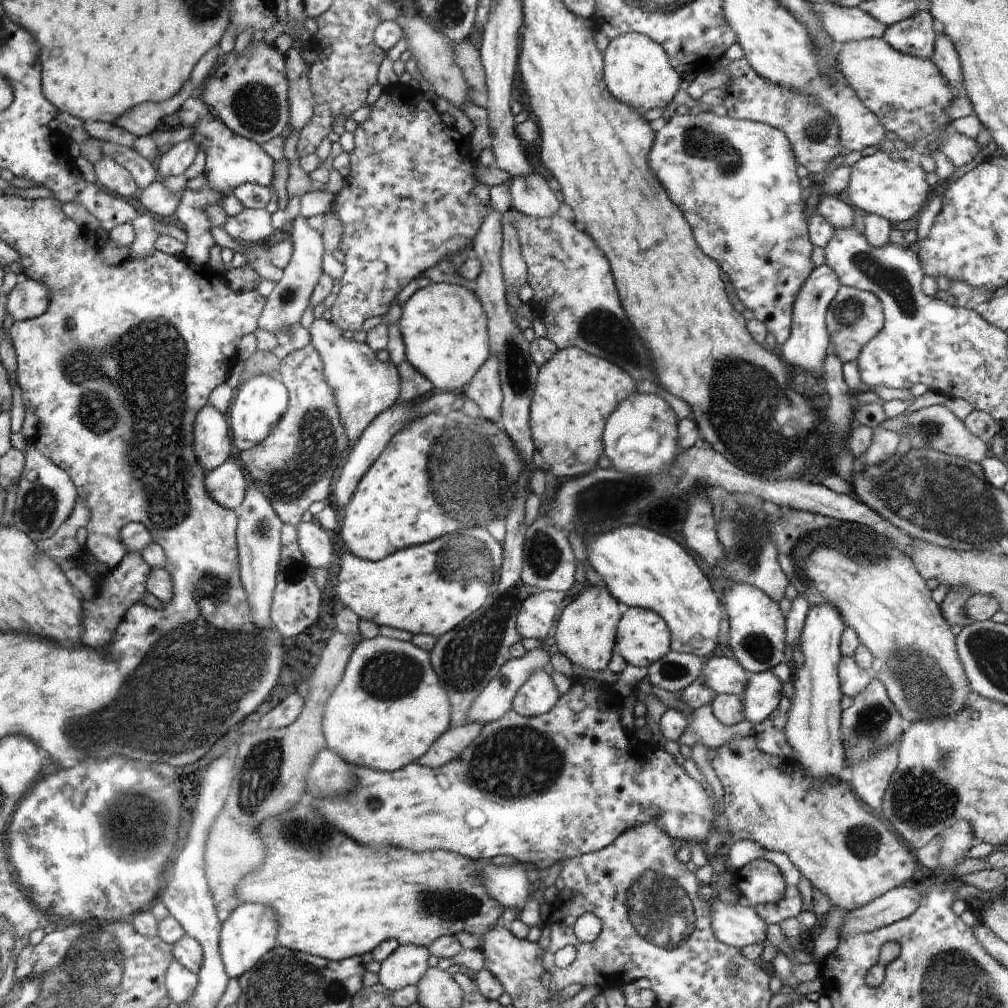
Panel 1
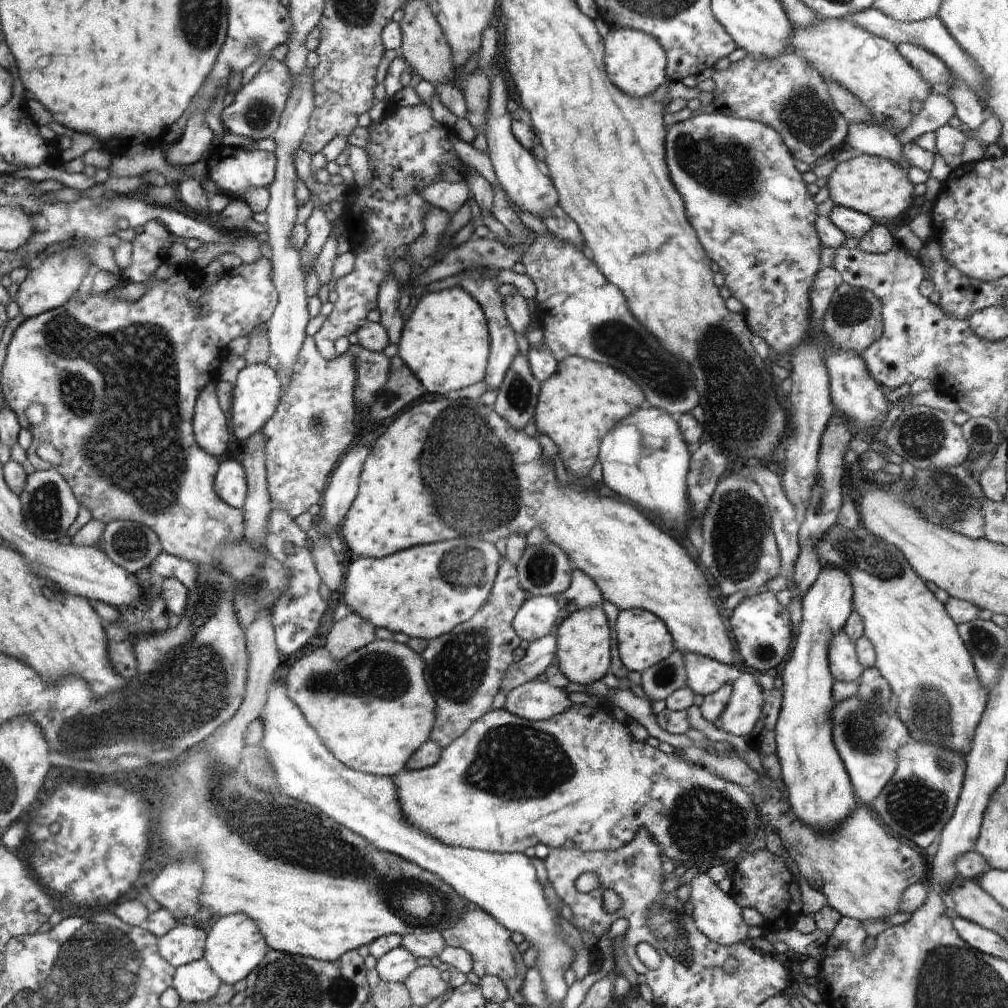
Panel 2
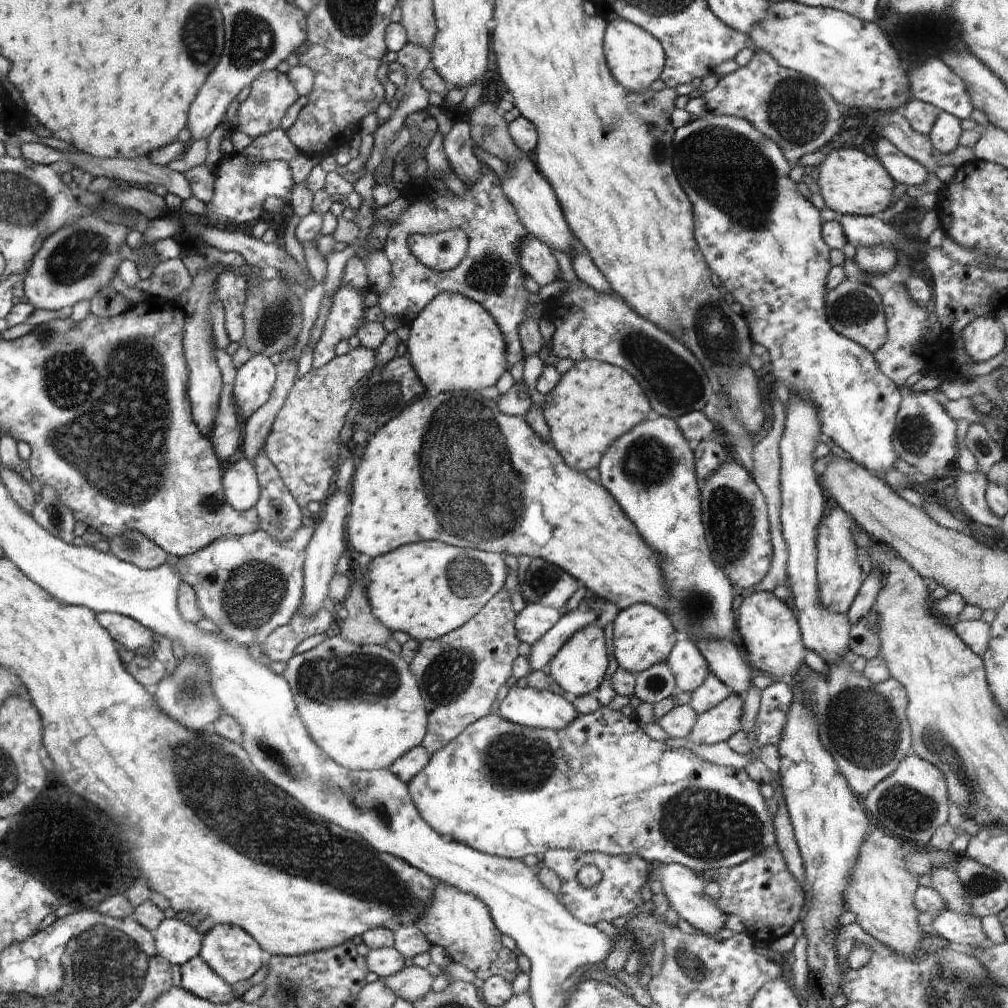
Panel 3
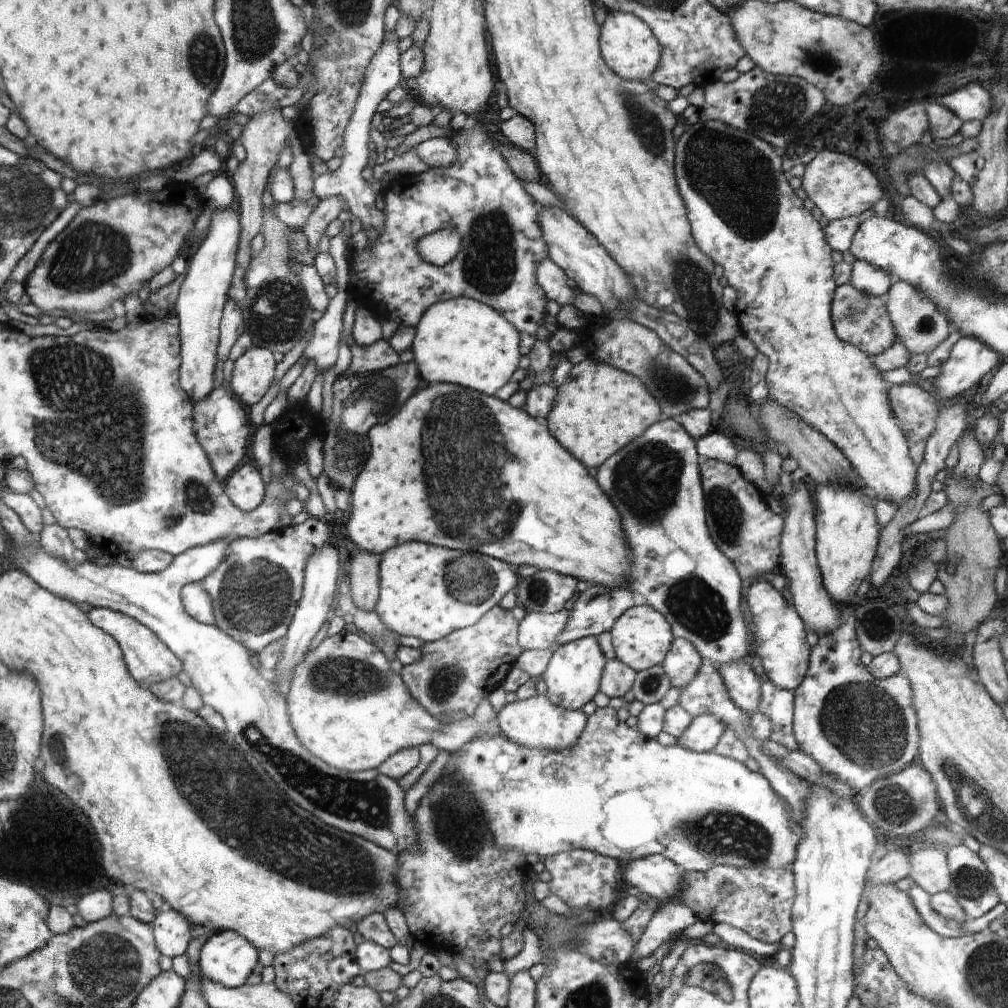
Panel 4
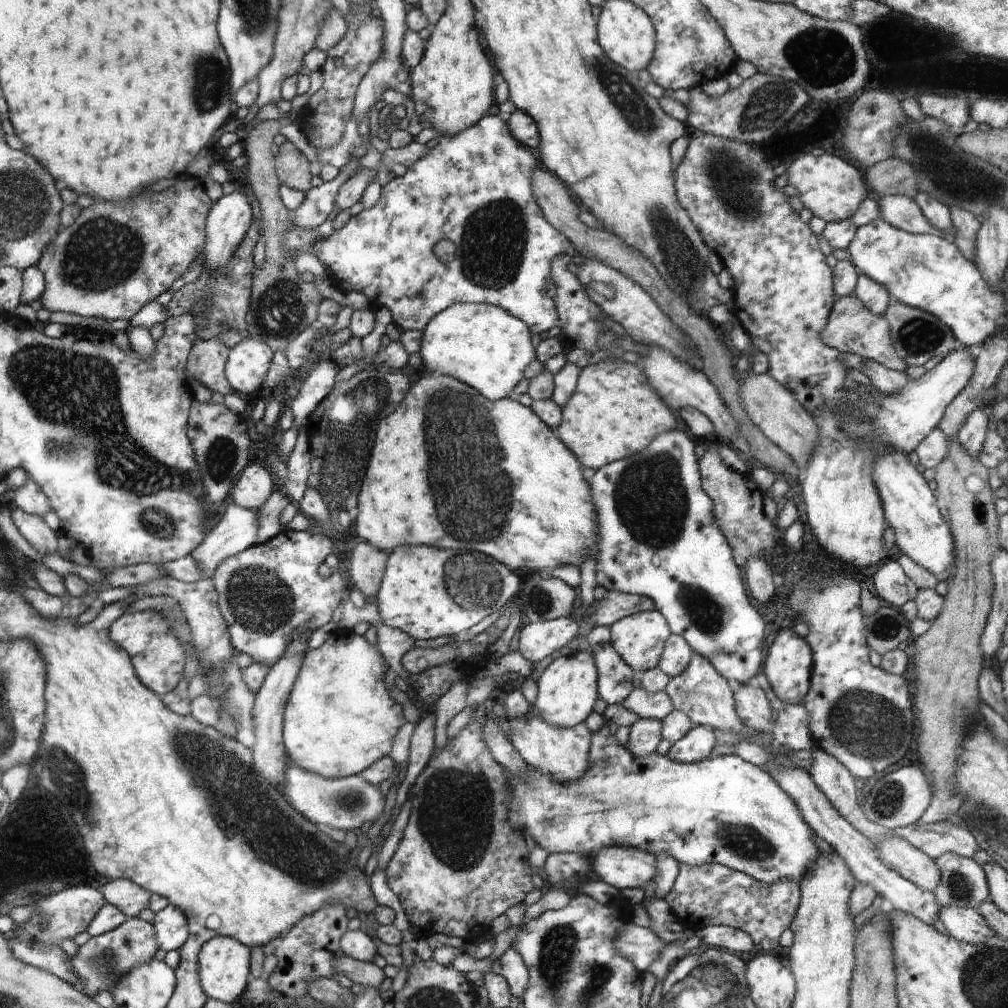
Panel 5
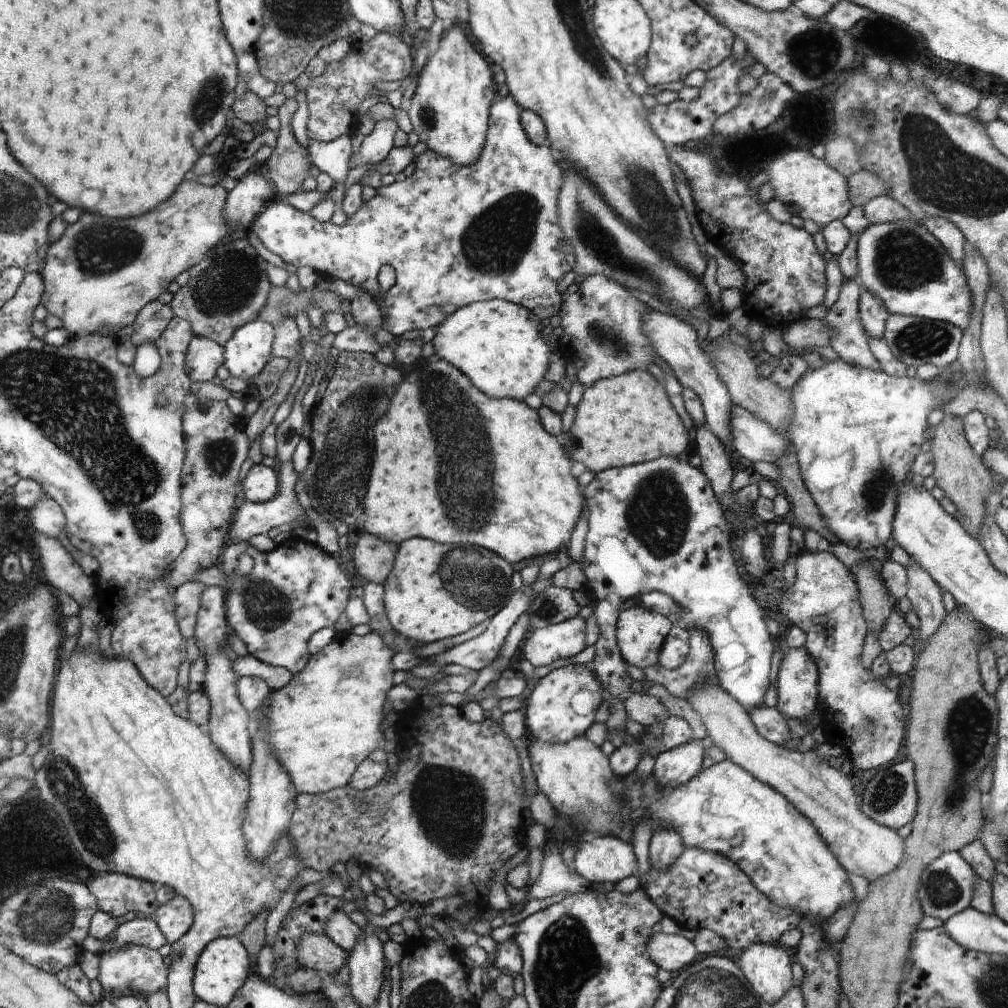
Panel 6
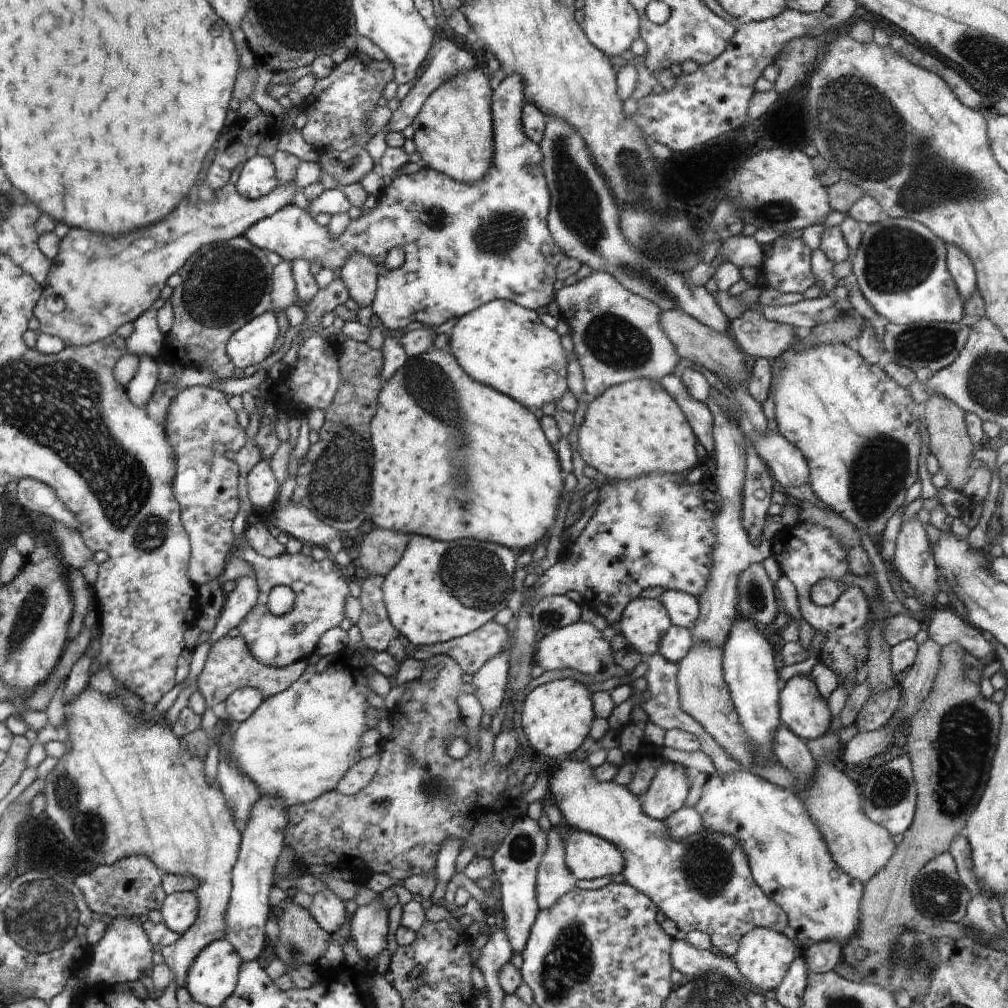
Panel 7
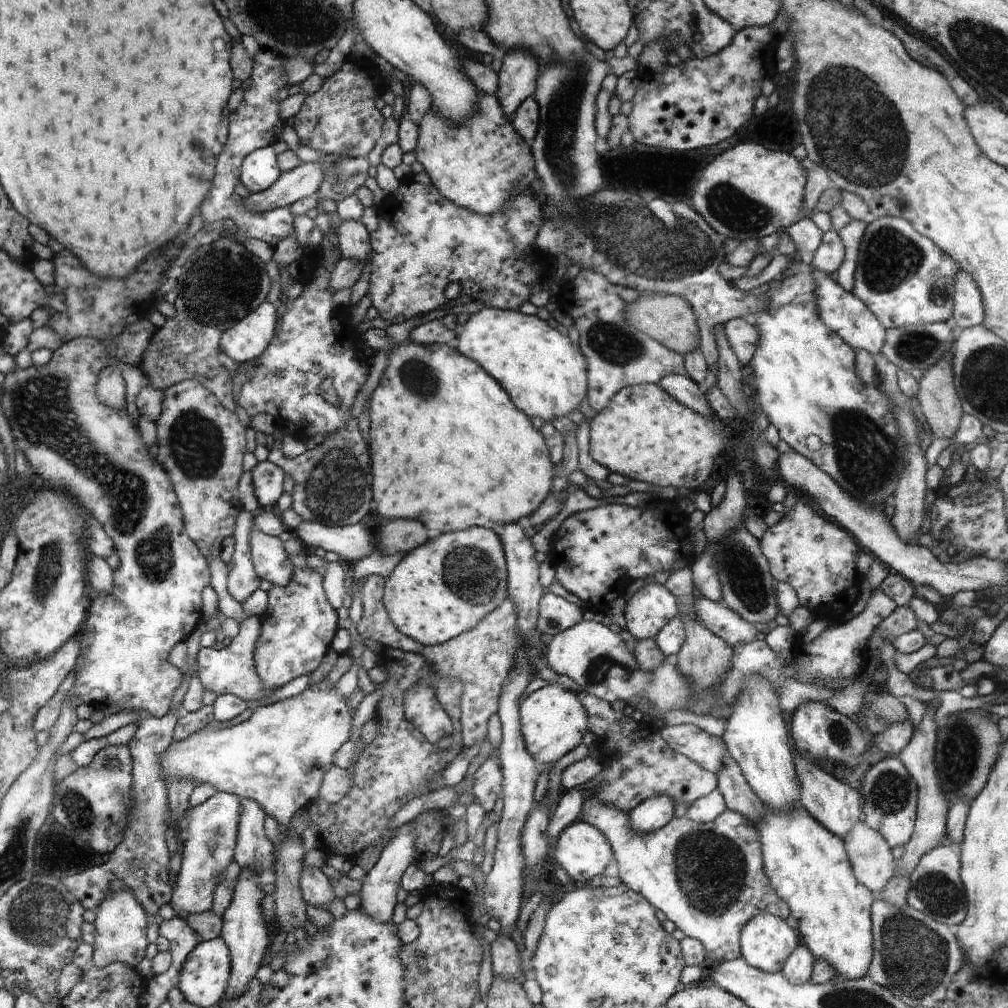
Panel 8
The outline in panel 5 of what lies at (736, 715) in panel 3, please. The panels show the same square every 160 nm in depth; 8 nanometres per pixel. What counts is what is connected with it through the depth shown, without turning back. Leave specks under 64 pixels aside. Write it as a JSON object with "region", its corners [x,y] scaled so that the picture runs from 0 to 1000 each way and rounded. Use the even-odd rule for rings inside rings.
{"region":[[[698,719],[686,722],[673,736],[670,736],[662,749],[678,757],[694,756],[702,752],[711,739],[706,723]]]}

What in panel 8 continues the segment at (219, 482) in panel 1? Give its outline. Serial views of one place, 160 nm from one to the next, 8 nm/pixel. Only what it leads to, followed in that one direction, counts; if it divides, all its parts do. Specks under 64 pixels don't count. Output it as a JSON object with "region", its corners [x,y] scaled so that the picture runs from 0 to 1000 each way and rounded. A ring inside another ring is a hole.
{"region":[[[263,457],[254,460],[249,470],[258,505],[273,505],[276,495],[280,492],[280,480],[282,480],[282,472],[284,472],[280,468],[280,464]]]}

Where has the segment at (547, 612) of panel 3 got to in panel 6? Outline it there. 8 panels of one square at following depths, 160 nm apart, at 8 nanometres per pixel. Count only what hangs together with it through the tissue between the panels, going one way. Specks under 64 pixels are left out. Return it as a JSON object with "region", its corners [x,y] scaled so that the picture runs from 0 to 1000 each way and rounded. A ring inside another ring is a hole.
{"region":[[[575,612],[531,623],[520,635],[518,649],[533,665],[554,653],[567,653],[581,643],[580,623],[580,615]]]}

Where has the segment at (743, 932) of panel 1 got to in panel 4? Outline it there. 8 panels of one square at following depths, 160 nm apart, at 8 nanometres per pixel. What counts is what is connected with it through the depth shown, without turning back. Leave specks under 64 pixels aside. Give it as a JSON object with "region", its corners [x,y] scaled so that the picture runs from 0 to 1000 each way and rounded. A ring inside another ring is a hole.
{"region":[[[649,847],[642,851],[631,851],[618,856],[616,871],[622,879],[633,881],[635,885],[646,891],[653,891],[654,895],[669,892],[675,883],[678,863],[669,855],[655,847]]]}

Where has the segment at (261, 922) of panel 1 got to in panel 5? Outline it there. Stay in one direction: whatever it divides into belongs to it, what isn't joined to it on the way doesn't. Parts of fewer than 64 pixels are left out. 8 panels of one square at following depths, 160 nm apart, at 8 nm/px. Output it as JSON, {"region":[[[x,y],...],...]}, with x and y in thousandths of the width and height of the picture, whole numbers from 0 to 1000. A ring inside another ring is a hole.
{"region":[[[216,928],[204,935],[198,944],[198,973],[200,982],[207,991],[231,995],[243,984],[246,975],[248,939],[236,932]]]}

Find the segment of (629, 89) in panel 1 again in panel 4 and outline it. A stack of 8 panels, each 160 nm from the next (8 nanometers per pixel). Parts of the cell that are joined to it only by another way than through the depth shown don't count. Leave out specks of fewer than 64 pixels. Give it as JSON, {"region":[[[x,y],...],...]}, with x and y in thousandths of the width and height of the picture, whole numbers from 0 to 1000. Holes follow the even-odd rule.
{"region":[[[615,10],[602,11],[602,14],[595,28],[595,50],[605,69],[627,80],[639,81],[647,76],[656,60],[657,48],[646,29],[631,14]]]}

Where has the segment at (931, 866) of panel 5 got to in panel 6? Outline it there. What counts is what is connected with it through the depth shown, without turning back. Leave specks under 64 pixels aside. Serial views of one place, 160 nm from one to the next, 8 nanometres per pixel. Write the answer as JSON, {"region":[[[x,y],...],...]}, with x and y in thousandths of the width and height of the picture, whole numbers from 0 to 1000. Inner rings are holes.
{"region":[[[694,680],[689,685],[681,694],[694,708],[701,724],[701,735],[716,742],[722,753],[742,764],[748,772],[777,788],[785,799],[803,812],[837,862],[859,871],[870,871],[892,858],[898,833],[887,822],[861,812],[849,798],[853,792],[845,782],[843,771],[815,755],[821,750],[838,748],[829,736],[818,736],[810,746],[779,743],[760,734],[746,718],[741,704],[716,682]]]}

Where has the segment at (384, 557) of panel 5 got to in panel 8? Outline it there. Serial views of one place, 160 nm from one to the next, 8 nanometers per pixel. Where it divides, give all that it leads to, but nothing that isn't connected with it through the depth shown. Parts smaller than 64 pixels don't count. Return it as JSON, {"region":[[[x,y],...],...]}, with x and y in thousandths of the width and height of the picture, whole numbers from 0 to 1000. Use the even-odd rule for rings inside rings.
{"region":[[[387,516],[387,518],[381,520],[381,523],[377,526],[375,542],[381,546],[380,551],[401,551],[402,549],[412,546],[415,542],[419,542],[421,538],[425,538],[427,533],[428,529],[423,525],[423,522],[417,520],[415,516]]]}

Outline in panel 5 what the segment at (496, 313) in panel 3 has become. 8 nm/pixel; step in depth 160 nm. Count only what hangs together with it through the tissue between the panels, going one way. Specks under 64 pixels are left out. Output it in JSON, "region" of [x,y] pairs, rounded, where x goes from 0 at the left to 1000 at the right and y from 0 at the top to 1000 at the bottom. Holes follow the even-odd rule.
{"region":[[[482,113],[472,123],[465,125],[464,128],[457,129],[451,134],[436,133],[436,136],[427,139],[422,143],[422,153],[417,159],[411,161],[404,167],[404,171],[393,176],[378,187],[376,199],[369,206],[360,207],[353,214],[347,215],[346,219],[338,226],[331,227],[326,236],[316,234],[315,228],[307,229],[296,225],[289,220],[289,227],[283,232],[283,245],[287,253],[294,255],[295,250],[308,250],[319,260],[329,274],[329,282],[341,290],[359,290],[366,296],[370,306],[383,304],[387,308],[390,321],[399,328],[420,328],[424,325],[429,315],[435,311],[438,311],[445,304],[454,301],[484,301],[485,303],[495,304],[509,312],[512,315],[518,316],[528,331],[542,332],[549,323],[555,321],[551,303],[552,285],[547,275],[548,260],[550,254],[560,255],[564,258],[570,248],[570,244],[557,231],[554,230],[543,218],[534,204],[529,193],[527,185],[529,169],[537,165],[533,151],[529,151],[524,146],[515,142],[504,129],[503,121],[493,113]],[[438,237],[446,237],[451,243],[451,255],[447,261],[439,261],[430,249],[431,243]]]}

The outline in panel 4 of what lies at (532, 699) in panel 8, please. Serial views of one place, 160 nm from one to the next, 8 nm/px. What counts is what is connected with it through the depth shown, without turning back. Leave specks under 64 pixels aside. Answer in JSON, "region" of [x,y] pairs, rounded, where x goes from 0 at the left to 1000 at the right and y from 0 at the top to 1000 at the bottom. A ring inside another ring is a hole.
{"region":[[[590,631],[577,633],[555,642],[548,649],[538,672],[543,681],[542,692],[550,700],[556,700],[560,704],[577,704],[593,688],[600,660],[600,651]]]}

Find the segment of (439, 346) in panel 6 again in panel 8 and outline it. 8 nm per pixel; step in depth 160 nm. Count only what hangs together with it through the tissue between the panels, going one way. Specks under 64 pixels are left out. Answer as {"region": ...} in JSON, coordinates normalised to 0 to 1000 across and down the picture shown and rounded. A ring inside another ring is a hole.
{"region":[[[490,301],[469,307],[465,318],[453,326],[451,345],[478,366],[504,391],[508,401],[522,414],[534,414],[540,419],[563,413],[573,407],[582,393],[582,358],[575,345],[563,333],[543,322],[532,313],[525,313],[512,308],[496,307]]]}

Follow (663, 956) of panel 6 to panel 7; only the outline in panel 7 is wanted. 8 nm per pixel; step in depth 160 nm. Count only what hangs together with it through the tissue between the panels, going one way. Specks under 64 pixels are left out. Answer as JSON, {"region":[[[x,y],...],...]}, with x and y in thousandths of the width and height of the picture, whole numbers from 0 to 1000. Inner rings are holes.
{"region":[[[670,931],[667,935],[665,950],[667,950],[669,962],[676,964],[678,968],[692,970],[698,966],[712,966],[712,968],[724,970],[725,973],[734,974],[736,978],[742,978],[742,982],[746,982],[746,984],[760,988],[758,982],[754,982],[744,972],[740,972],[740,968],[732,962],[732,956],[728,950],[712,948],[706,946],[704,942],[694,943],[692,940],[685,938],[681,933]]]}

